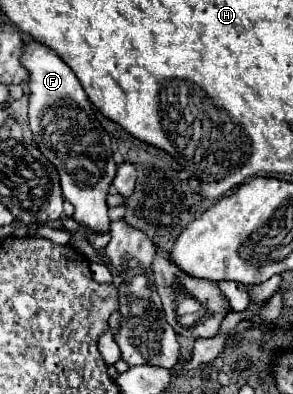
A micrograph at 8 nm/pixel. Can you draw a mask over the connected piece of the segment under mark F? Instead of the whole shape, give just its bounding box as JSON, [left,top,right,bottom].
[21,40,117,234]

